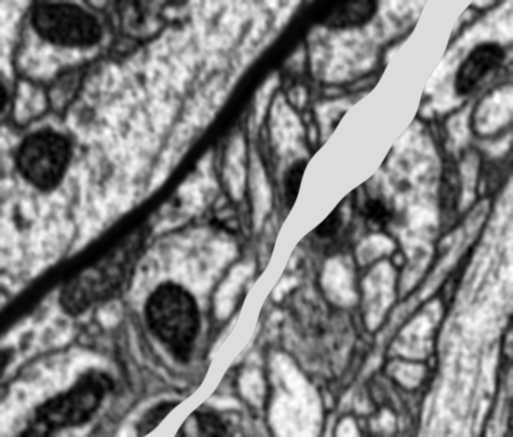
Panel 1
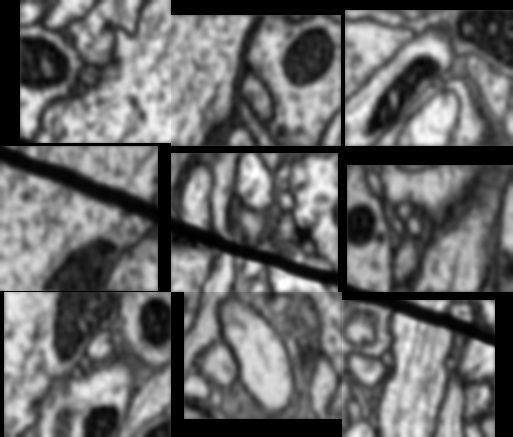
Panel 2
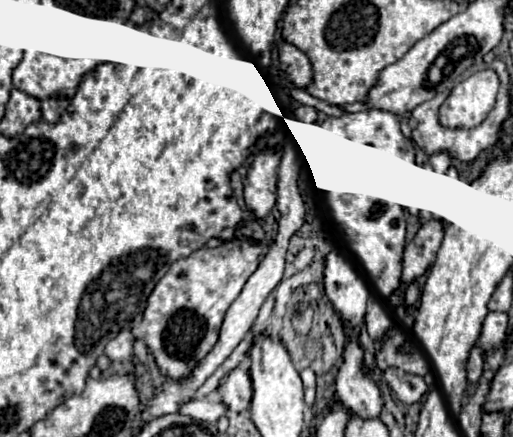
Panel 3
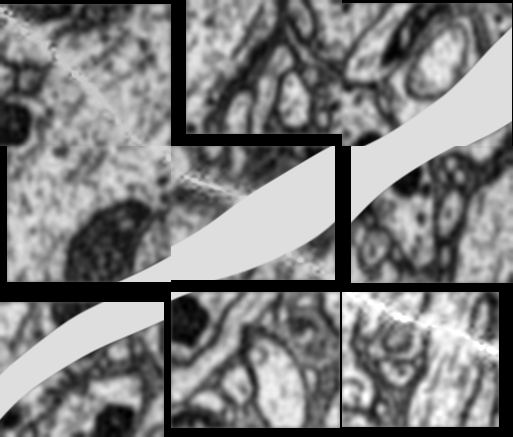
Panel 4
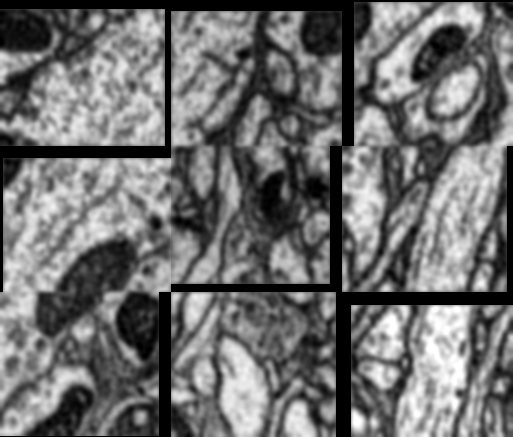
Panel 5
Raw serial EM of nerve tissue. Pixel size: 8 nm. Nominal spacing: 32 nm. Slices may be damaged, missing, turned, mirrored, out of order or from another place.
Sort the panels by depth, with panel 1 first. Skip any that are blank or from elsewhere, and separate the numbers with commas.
1, 5, 3, 4, 2

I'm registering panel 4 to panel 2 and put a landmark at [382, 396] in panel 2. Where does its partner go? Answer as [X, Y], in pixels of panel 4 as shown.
[413, 397]

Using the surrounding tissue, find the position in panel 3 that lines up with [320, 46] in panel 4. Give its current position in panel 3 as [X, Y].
[318, 88]

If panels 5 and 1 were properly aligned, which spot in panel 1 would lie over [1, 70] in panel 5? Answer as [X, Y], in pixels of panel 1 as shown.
[52, 67]

